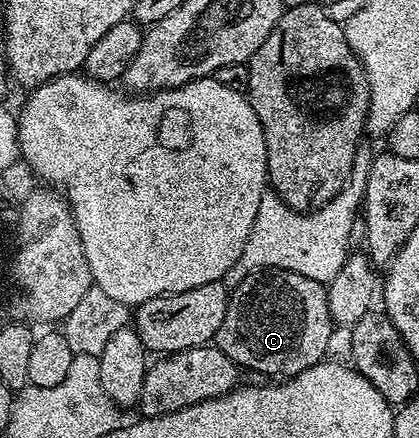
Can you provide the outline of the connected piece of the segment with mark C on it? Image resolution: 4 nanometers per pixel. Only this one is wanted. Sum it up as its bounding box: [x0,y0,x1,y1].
[215,268,335,379]

